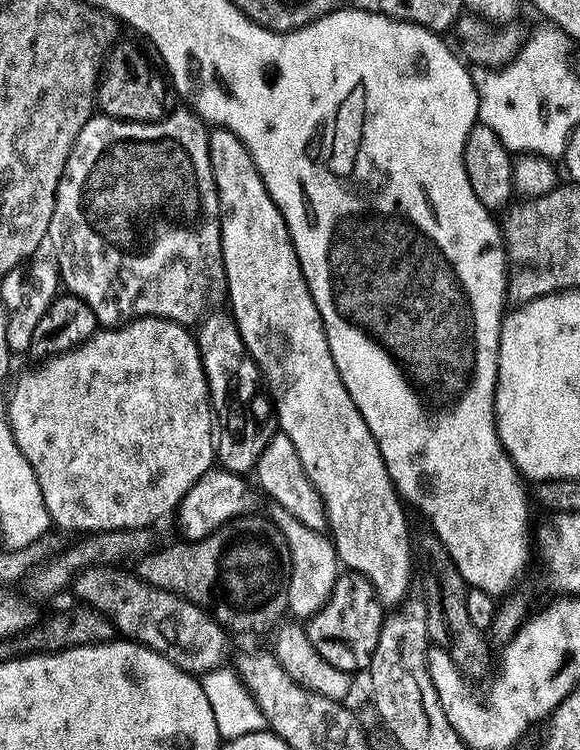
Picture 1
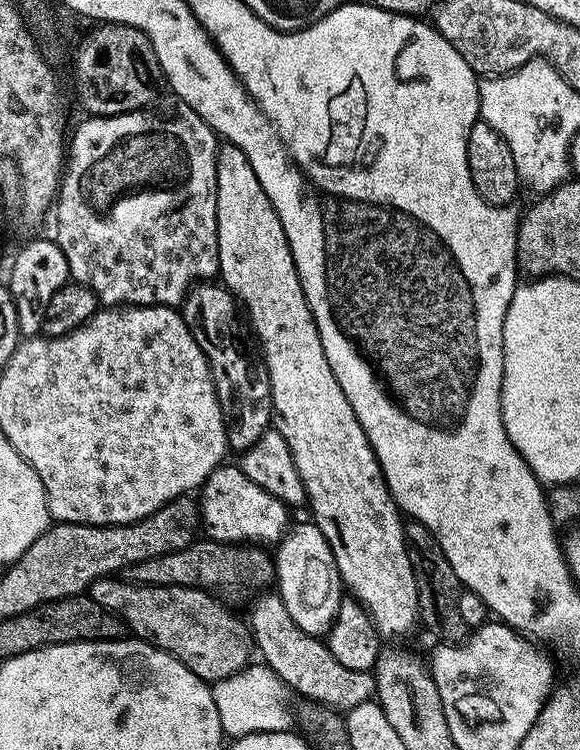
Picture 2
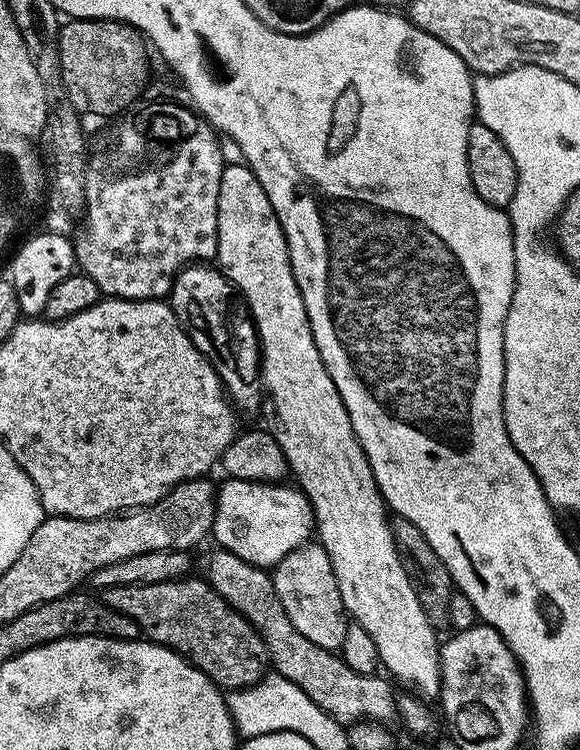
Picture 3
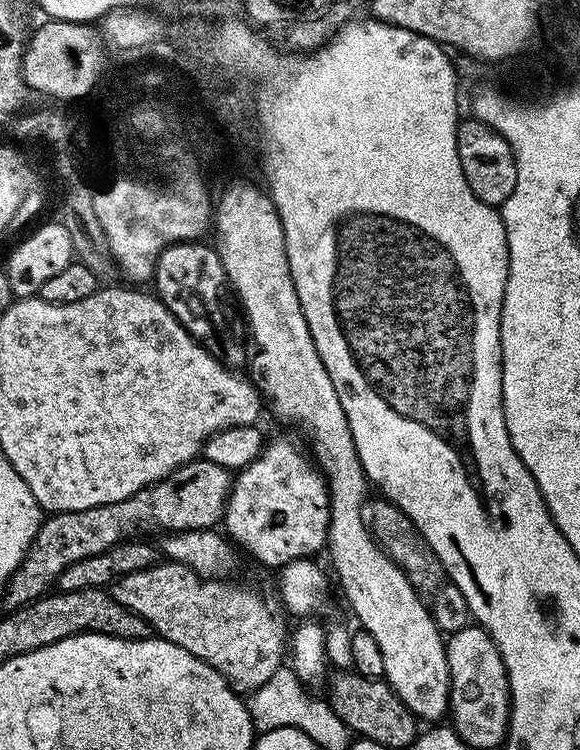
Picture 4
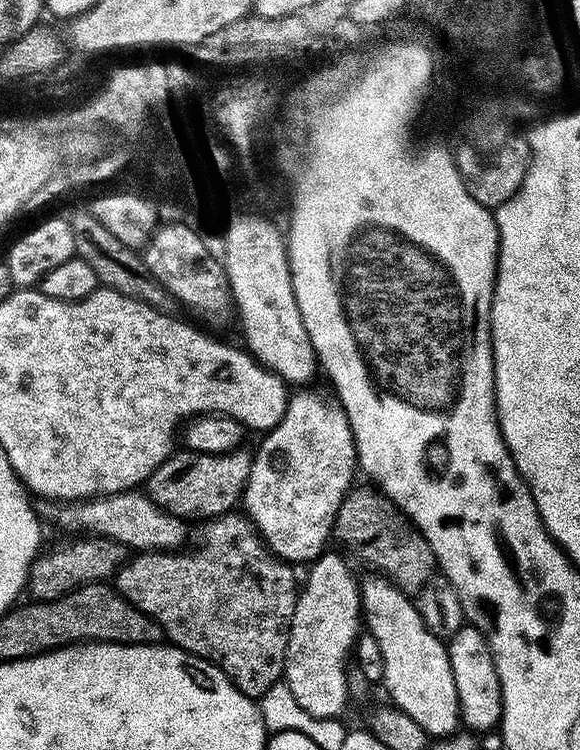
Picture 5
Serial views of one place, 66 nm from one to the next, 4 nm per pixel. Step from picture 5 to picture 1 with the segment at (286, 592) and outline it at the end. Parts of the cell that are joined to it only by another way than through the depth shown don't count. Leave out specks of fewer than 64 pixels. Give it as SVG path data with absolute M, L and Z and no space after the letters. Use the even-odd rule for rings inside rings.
M92 564L84 568L72 581L71 591L76 591L76 596L81 605L98 610L112 619L117 633L137 644L144 644L150 650L162 654L170 662L177 664L184 672L203 674L214 671L225 663L228 656L229 633L213 618L211 612L201 608L199 604L190 602L173 592L158 590L158 586L150 586L150 582L141 580L135 571L124 566L109 566L107 564Z

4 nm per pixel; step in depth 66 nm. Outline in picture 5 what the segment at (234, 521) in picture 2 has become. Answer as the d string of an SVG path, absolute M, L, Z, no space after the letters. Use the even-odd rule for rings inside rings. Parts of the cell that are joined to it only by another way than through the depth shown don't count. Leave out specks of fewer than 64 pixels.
M308 390L295 391L288 402L288 409L282 418L282 422L278 422L278 426L274 426L269 432L263 433L260 444L260 449L255 449L252 466L250 468L250 478L244 487L244 494L242 497L242 512L252 521L256 531L264 539L264 543L268 545L269 550L274 555L279 556L281 560L287 560L293 566L299 564L307 565L309 562L316 561L323 555L329 547L328 539L331 541L334 536L334 529L336 527L336 515L342 506L344 497L348 495L350 489L353 487L354 481L352 479L358 476L358 461L356 459L356 443L354 442L354 434L350 422L346 418L344 409L340 407L339 403L333 402L331 399L323 400L316 392L304 392Z

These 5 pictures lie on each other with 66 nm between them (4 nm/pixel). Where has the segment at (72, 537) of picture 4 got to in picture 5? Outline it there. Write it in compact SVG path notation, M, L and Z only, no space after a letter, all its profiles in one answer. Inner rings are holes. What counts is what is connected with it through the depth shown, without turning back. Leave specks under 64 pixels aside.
M187 450L173 451L162 466L158 466L146 481L146 494L156 503L164 512L172 516L178 516L185 522L210 521L215 520L218 516L229 515L232 508L241 503L244 487L250 478L250 468L252 466L253 453L251 451L237 450L234 452L223 452L222 454L202 454L201 452L190 452Z

